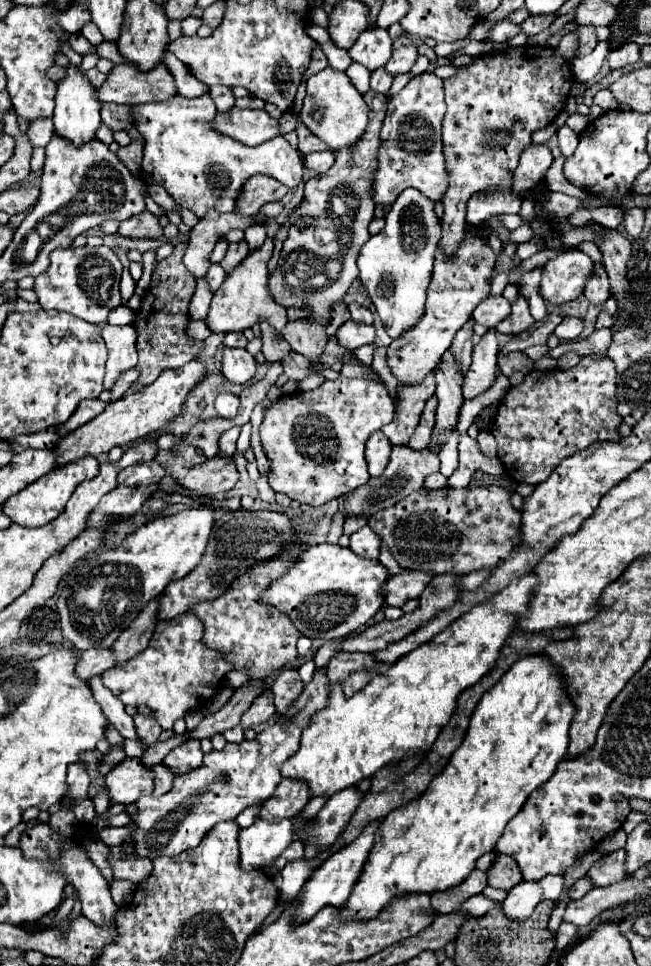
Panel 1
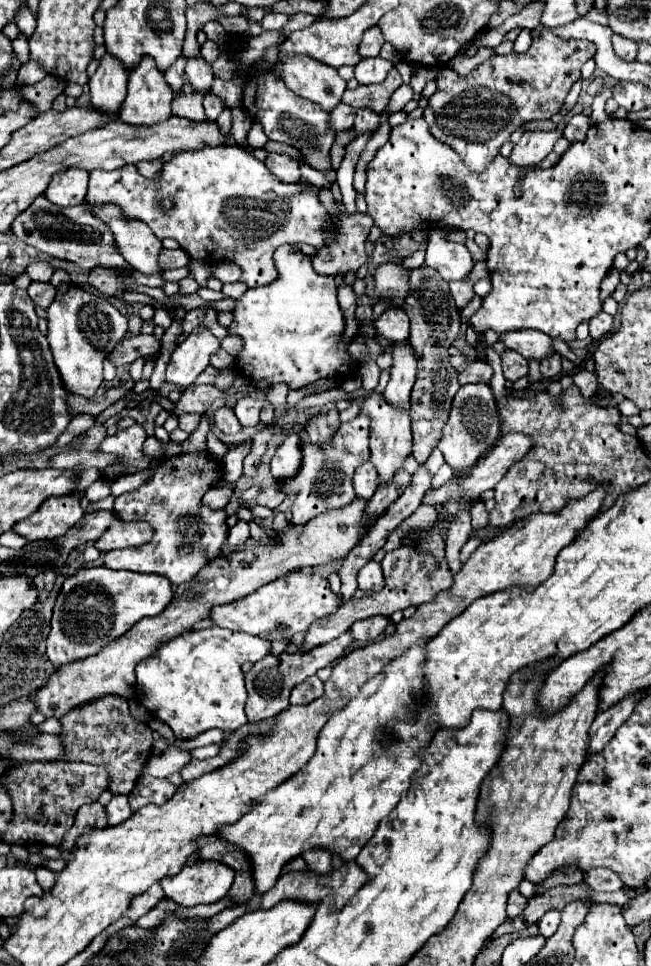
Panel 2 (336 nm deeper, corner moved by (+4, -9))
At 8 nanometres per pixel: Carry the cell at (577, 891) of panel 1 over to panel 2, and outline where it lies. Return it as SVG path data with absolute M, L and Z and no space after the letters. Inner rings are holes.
M548 911L540 921L538 921L538 935L548 939L556 927L560 925L560 911Z

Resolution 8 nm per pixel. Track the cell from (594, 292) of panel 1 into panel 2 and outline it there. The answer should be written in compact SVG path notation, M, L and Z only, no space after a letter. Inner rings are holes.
M600 311L598 315L594 315L590 319L590 337L592 337L592 341L600 341L610 331L612 331L612 317L606 315L604 311Z

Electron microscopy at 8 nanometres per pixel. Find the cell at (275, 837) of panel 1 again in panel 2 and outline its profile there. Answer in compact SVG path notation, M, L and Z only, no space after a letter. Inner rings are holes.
M198 861L186 865L178 875L160 881L164 897L182 907L220 901L234 883L234 871L224 863Z

